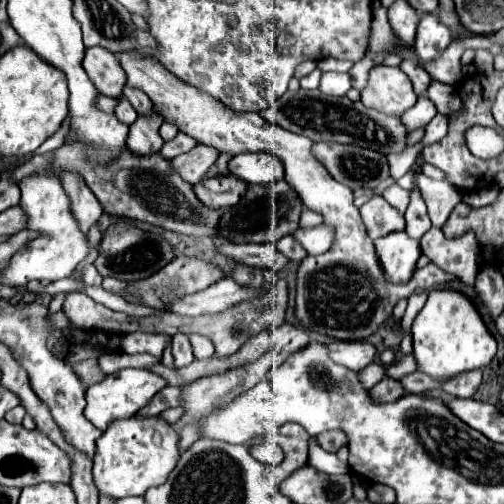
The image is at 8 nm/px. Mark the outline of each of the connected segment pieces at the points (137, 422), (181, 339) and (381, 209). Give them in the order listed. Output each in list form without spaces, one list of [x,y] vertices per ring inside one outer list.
[[[158,417],[148,419],[122,419],[120,423],[112,423],[108,431],[96,443],[96,455],[92,465],[92,481],[100,495],[122,499],[130,495],[144,495],[150,487],[162,485],[178,461],[176,435],[172,435],[172,427]]]
[[[176,333],[172,337],[172,353],[174,353],[174,367],[182,369],[194,361],[194,353],[190,347],[190,341],[184,333]]]
[[[374,195],[368,203],[360,207],[360,215],[370,239],[384,237],[392,231],[404,231],[404,215],[400,215],[378,195]]]

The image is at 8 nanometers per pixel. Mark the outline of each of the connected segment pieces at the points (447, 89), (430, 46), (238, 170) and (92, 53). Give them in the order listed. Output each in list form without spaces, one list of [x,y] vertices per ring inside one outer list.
[[[432,79],[430,87],[428,87],[428,97],[436,103],[438,113],[442,113],[446,117],[452,115],[452,111],[460,109],[460,97],[456,95],[456,89],[452,85]]]
[[[438,11],[434,13],[420,13],[420,23],[416,31],[414,51],[420,59],[428,61],[438,57],[452,41],[452,31],[440,23]]]
[[[242,153],[230,159],[228,169],[246,183],[268,185],[284,179],[284,163],[272,153]]]
[[[104,47],[86,49],[82,67],[102,95],[106,95],[106,97],[122,95],[122,89],[126,83],[124,69],[116,63],[116,57],[112,53],[108,53],[108,49],[104,49]]]

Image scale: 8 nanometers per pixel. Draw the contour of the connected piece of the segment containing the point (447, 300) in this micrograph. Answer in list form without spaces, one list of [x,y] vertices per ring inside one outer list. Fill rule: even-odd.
[[[432,291],[412,325],[418,371],[444,383],[460,373],[484,369],[496,355],[496,339],[488,333],[476,307],[456,291]]]

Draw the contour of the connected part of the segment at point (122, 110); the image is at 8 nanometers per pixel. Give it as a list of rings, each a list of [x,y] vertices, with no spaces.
[[[122,97],[120,99],[120,103],[116,105],[116,117],[122,121],[122,123],[126,123],[126,125],[132,125],[136,119],[138,119],[138,115],[136,115],[136,111],[134,111],[134,107]]]

